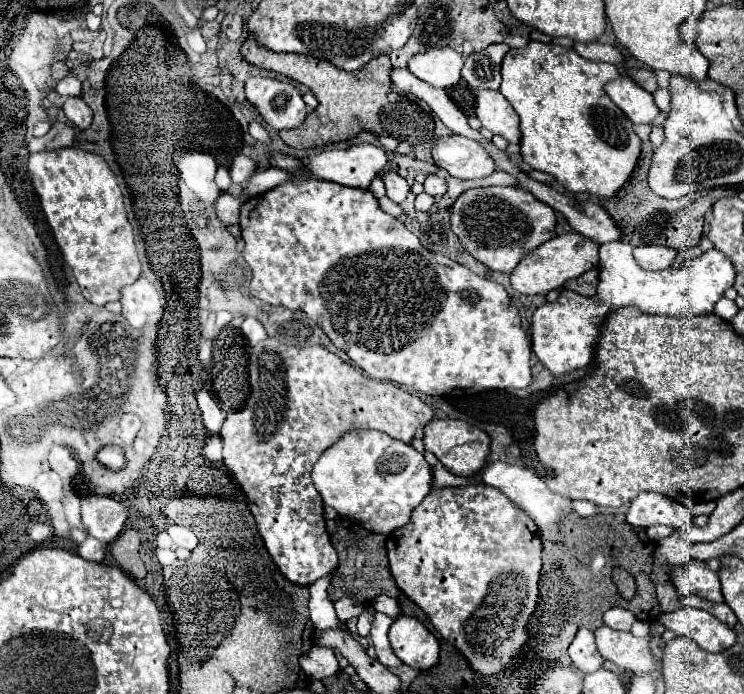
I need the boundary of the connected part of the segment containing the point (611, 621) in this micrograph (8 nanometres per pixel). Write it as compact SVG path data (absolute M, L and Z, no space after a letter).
M612 607L604 613L604 623L612 629L620 629L620 631L630 631L630 625L634 623L634 613L622 607Z

